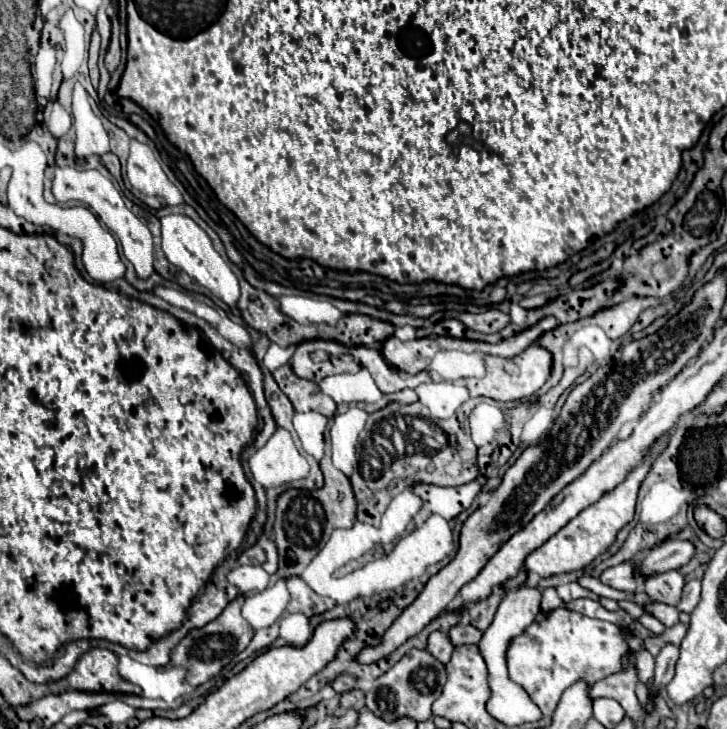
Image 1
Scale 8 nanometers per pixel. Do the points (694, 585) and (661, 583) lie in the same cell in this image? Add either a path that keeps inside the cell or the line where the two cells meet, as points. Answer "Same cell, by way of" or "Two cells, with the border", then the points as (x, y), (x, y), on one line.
Two cells, with the border (676, 607), (680, 603), (685, 582)

